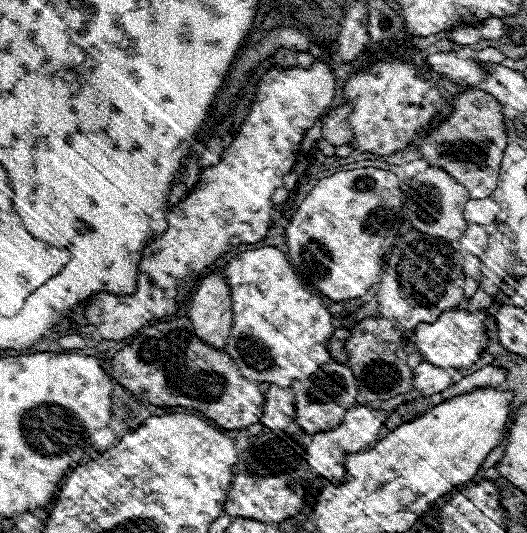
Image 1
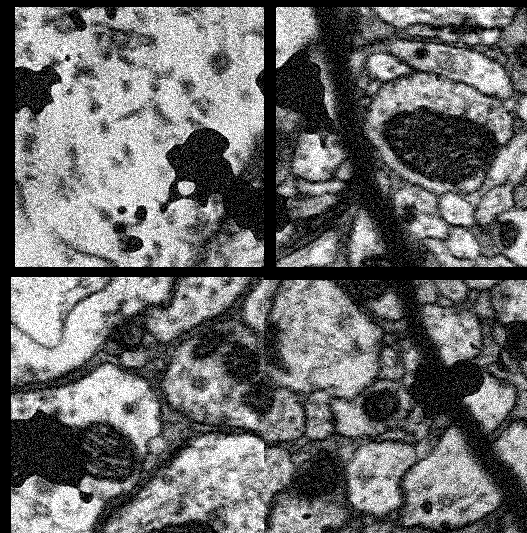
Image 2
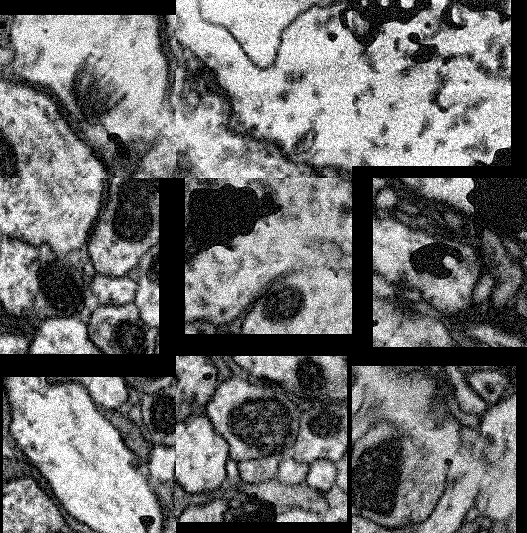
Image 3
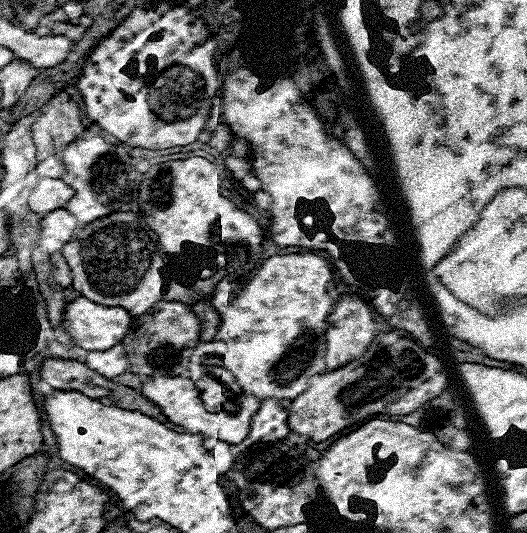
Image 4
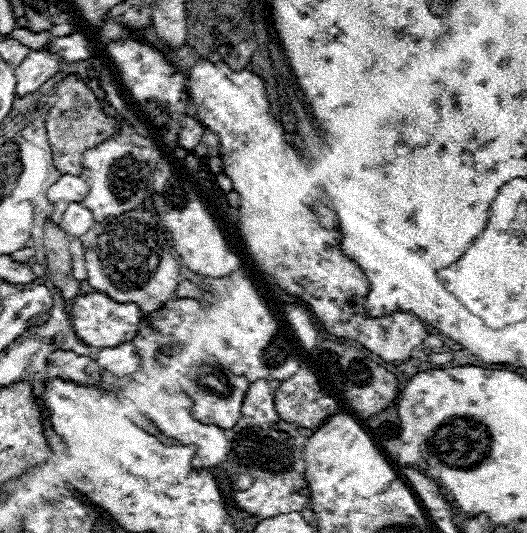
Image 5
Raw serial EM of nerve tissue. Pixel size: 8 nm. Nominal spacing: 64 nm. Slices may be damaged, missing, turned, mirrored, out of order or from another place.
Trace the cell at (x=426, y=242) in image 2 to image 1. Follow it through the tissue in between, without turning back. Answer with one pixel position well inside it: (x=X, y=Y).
(x=472, y=266)

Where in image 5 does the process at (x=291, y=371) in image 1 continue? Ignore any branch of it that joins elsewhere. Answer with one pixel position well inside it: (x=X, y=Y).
(x=258, y=325)

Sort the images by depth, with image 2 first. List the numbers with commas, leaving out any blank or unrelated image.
2, 3, 1, 5, 4

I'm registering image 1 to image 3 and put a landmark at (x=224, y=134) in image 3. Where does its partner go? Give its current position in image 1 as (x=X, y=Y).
(x=135, y=297)

